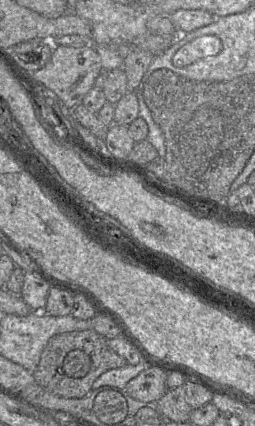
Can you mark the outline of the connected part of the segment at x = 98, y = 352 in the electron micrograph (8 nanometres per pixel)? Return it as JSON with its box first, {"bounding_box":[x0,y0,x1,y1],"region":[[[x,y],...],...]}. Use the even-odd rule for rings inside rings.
{"bounding_box":[33,329,127,399],"region":[[[94,329],[75,330],[56,334],[48,340],[33,376],[36,383],[54,395],[80,399],[92,390],[93,383],[100,375],[108,370],[124,367],[126,364],[127,362],[108,346],[108,339]]]}

